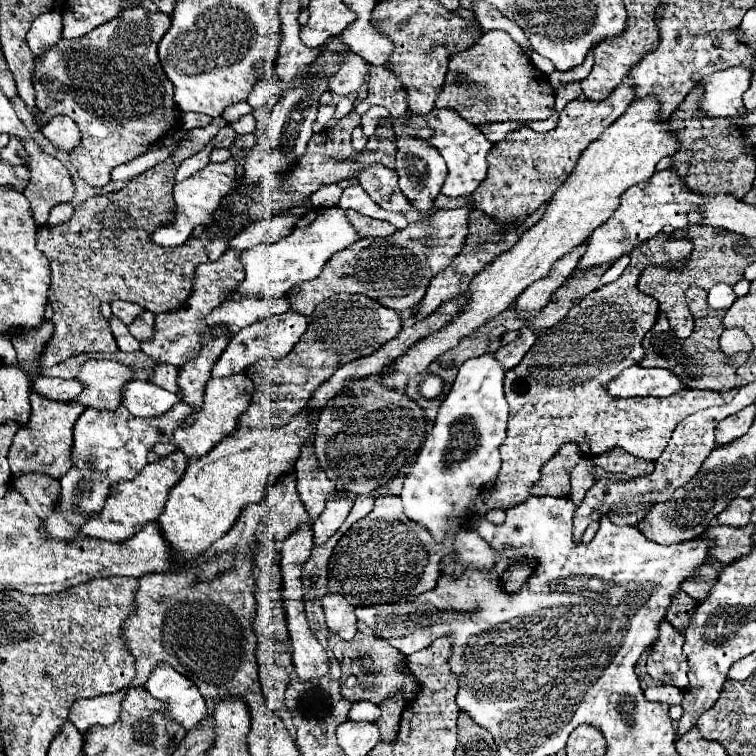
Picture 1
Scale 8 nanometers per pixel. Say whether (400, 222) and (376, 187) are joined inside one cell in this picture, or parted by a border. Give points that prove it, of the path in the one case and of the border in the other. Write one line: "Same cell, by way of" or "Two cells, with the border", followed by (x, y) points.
Two cells, with the border (359, 183), (372, 197), (372, 200), (375, 200), (382, 208), (393, 213), (402, 213)

